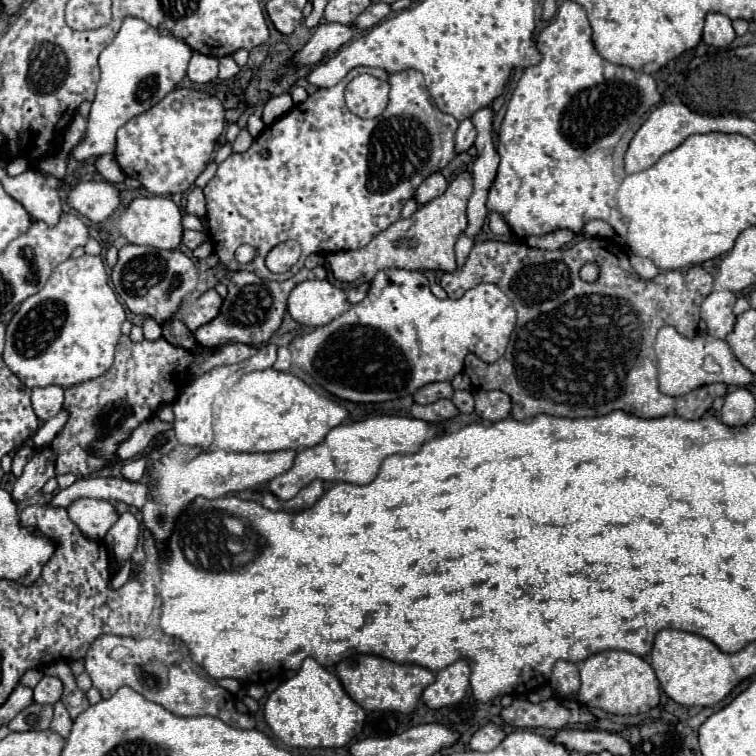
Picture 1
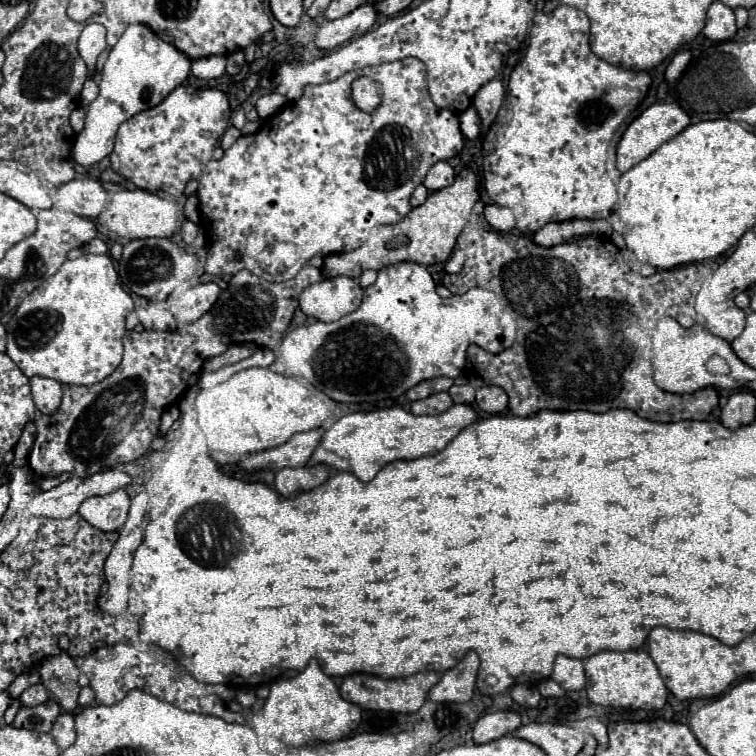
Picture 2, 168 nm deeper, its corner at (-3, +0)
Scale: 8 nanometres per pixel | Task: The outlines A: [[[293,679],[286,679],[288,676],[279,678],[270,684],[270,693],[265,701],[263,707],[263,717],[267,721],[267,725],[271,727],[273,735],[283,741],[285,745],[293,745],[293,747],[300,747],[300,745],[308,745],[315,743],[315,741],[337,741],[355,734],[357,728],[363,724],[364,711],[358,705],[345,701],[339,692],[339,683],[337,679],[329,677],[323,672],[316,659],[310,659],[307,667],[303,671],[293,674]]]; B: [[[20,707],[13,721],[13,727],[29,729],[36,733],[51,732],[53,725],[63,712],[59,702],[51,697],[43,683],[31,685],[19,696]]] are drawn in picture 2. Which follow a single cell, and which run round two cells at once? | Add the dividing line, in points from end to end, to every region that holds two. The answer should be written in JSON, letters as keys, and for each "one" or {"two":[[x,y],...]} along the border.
{"A":"one","B":{"two":[[52,698],[34,706],[22,707]]}}

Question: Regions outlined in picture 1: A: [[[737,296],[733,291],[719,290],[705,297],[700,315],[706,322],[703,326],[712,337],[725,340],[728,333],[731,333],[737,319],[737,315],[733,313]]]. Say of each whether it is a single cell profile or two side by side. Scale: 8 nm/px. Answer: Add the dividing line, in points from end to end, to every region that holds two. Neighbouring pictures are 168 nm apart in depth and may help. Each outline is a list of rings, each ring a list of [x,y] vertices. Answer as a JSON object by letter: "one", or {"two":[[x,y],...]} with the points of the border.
{"A":"one"}

